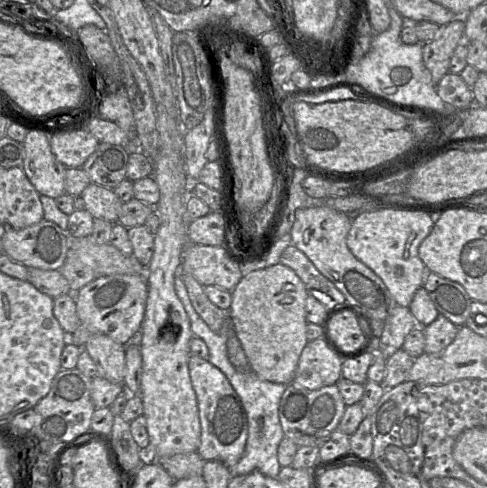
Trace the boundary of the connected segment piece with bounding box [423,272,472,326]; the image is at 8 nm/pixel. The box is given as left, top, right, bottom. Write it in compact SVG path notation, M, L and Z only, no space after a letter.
M431 272L423 285L440 314L456 326L464 326L471 315L471 299L464 287Z

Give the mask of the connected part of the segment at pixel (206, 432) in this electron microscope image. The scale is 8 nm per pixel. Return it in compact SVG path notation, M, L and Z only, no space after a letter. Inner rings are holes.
M190 354L189 371L201 425L201 442L197 452L205 461L217 460L233 467L241 459L248 438L247 413L241 399L226 375L208 360Z

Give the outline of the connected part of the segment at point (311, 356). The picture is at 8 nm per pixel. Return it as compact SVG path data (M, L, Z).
M321 338L308 341L291 384L309 390L337 384L342 379L342 362Z

